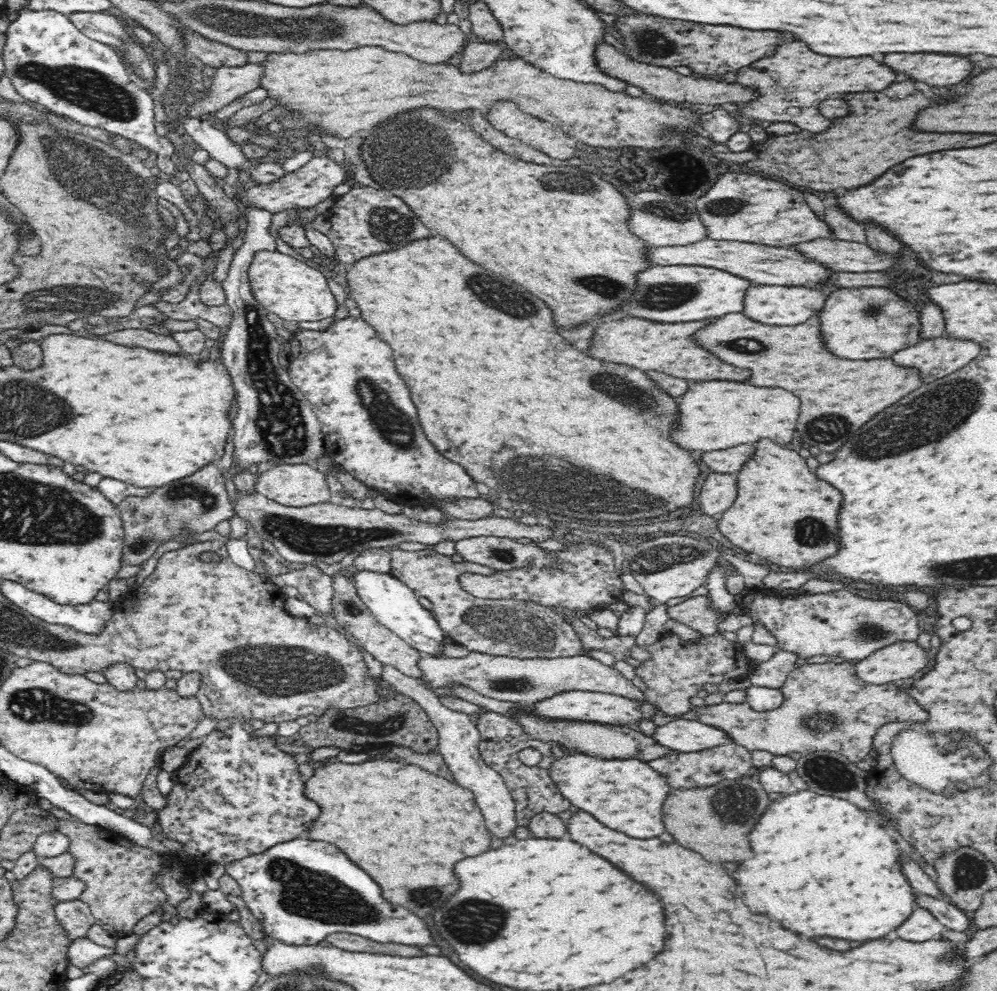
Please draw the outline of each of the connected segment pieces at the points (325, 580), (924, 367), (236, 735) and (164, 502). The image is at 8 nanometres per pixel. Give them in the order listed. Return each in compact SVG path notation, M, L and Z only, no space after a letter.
M307 563L304 568L288 569L286 573L280 572L276 575L271 575L268 580L272 581L278 587L293 586L296 587L300 593L301 598L305 598L307 602L314 605L318 614L324 616L328 622L332 616L332 598L334 593L334 575L329 576L325 574L318 566L313 566L311 563Z
M944 336L930 340L921 340L920 344L900 350L892 356L896 366L916 368L922 384L932 384L938 378L944 378L964 368L970 360L978 356L980 348L974 342L956 342Z
M236 720L225 733L211 732L203 745L192 751L188 762L173 776L176 786L167 798L168 808L159 812L163 834L185 843L183 848L193 855L192 866L166 867L161 880L168 893L165 914L175 916L177 903L190 896L184 881L202 874L208 864L226 864L236 858L258 852L296 838L318 816L318 806L304 798L302 776L292 755L275 747L275 738L251 741L246 722Z
M206 464L194 476L174 480L158 490L138 490L140 495L126 497L116 508L123 520L124 562L136 566L147 560L160 546L162 538L170 538L178 528L192 528L199 532L212 532L216 524L234 516L229 490L227 472L216 464Z

